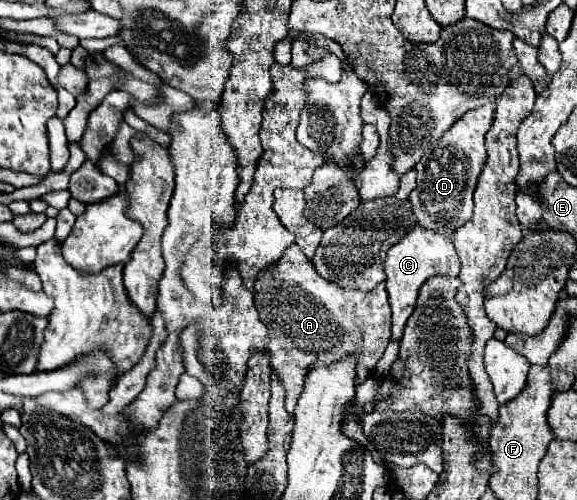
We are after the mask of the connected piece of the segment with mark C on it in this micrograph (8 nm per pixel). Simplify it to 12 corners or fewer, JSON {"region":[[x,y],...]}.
{"region":[[420,225],[388,251],[386,291],[398,341],[420,285],[456,277],[450,239]]}

